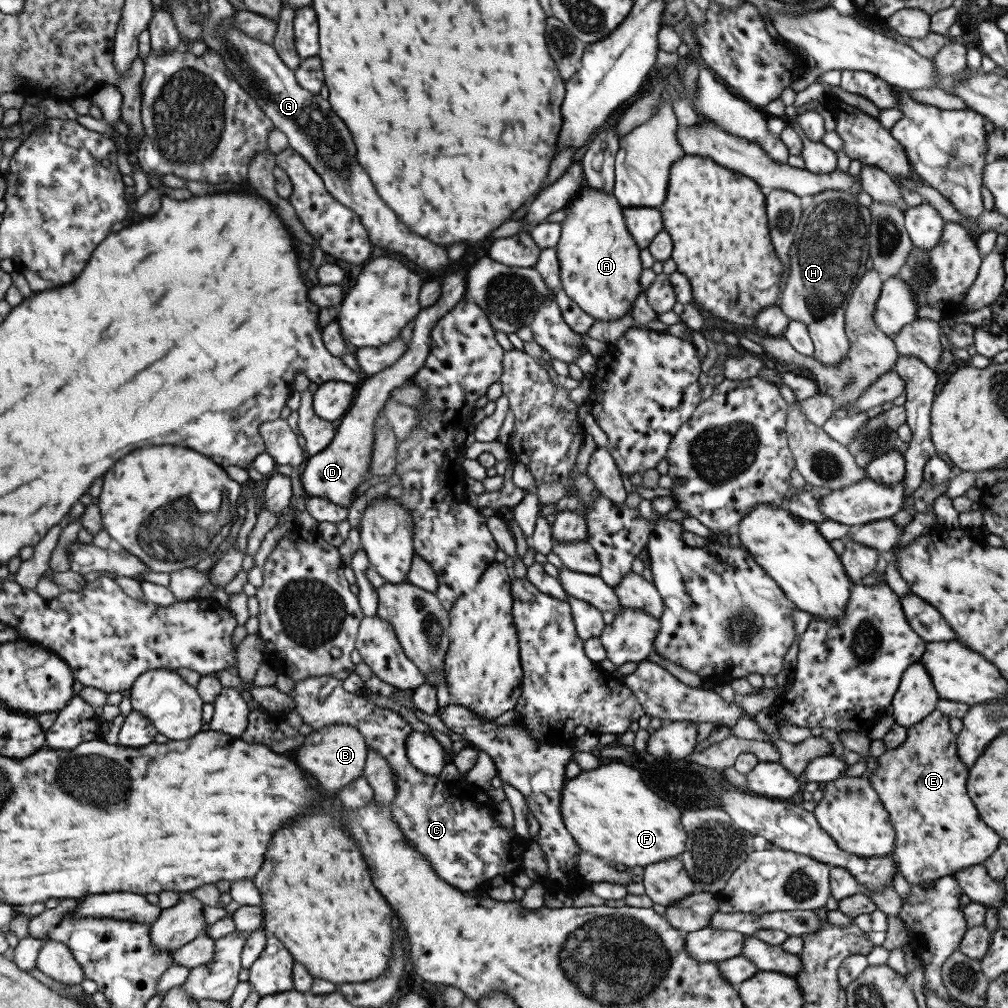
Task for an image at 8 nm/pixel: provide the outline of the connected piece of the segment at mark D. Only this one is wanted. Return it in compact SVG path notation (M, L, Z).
M464 259L463 265L459 270L450 272L448 276L444 276L441 282L441 295L436 304L422 309L415 316L415 325L412 332L412 340L408 345L406 353L402 358L395 362L392 366L369 375L362 383L361 387L357 388L355 398L347 410L347 413L336 425L336 434L333 441L318 454L308 456L306 464L301 474L302 489L306 496L314 495L327 498L340 506L350 507L356 489L368 480L370 476L370 462L372 460L372 451L374 444L374 423L375 418L379 416L380 410L384 408L392 391L399 388L410 379L420 367L425 363L428 353L430 353L430 331L434 328L437 320L442 318L442 315L450 312L460 299L463 298L466 292L466 276L468 270L476 264L470 265Z

